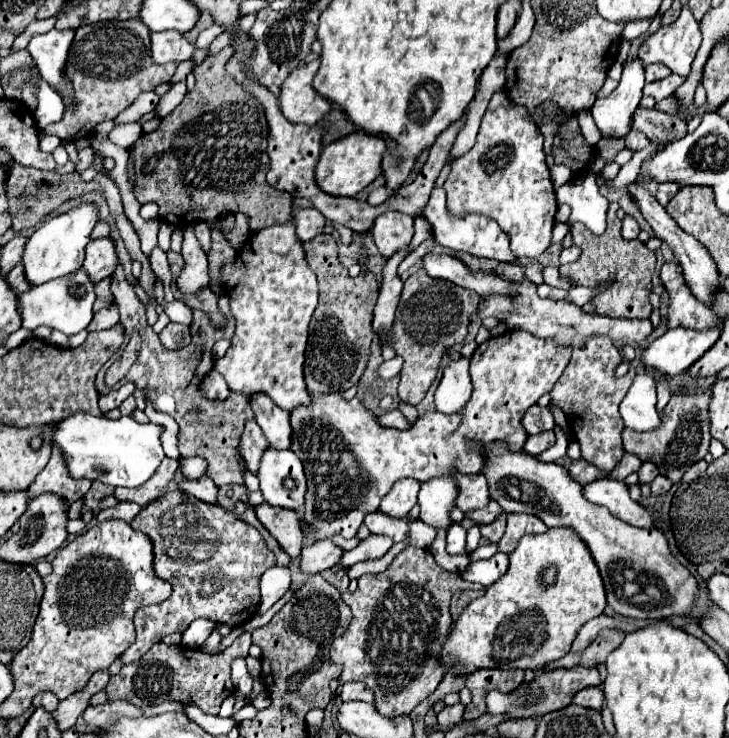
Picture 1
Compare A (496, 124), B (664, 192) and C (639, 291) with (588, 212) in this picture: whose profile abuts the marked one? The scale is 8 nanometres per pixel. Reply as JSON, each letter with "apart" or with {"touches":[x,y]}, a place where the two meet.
{"A":{"touches":[555,197]},"B":"apart","C":{"touches":[589,228]}}

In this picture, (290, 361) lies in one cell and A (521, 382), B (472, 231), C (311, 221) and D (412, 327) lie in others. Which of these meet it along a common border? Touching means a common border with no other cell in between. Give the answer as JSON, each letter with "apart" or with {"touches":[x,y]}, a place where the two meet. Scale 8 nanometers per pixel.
{"A":{"touches":[302,405]},"B":"apart","C":{"touches":[295,231]},"D":"apart"}

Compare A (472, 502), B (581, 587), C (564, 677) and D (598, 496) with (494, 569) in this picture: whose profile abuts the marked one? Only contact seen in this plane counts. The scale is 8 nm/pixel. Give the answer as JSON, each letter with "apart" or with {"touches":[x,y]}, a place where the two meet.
{"A":"apart","B":{"touches":[503,575]},"C":"apart","D":"apart"}

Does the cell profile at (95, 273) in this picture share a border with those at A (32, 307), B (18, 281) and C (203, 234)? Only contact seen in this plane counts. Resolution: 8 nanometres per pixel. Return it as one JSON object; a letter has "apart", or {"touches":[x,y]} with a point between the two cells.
{"A":{"touches":[87,275]},"B":"apart","C":"apart"}

